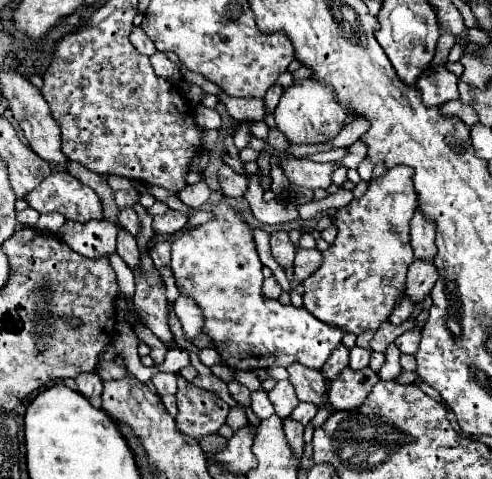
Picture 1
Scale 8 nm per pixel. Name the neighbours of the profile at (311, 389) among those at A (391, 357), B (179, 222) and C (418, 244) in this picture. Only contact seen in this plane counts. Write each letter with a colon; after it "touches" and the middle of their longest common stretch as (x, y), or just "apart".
A: apart
B: apart
C: apart

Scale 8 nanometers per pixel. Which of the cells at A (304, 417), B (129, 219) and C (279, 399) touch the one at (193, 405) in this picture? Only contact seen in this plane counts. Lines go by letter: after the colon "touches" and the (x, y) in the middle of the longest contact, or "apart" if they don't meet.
A: apart
B: apart
C: apart

